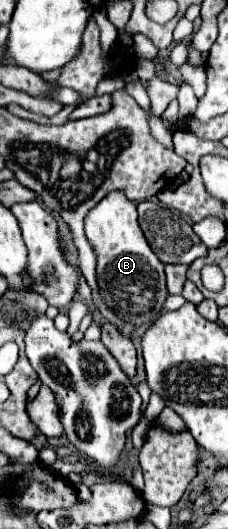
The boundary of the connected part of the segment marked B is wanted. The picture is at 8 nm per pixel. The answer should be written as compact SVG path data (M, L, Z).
M121 192L105 196L85 218L85 236L97 254L97 286L105 306L133 326L151 324L169 296L161 260L149 248L137 222L137 204Z

